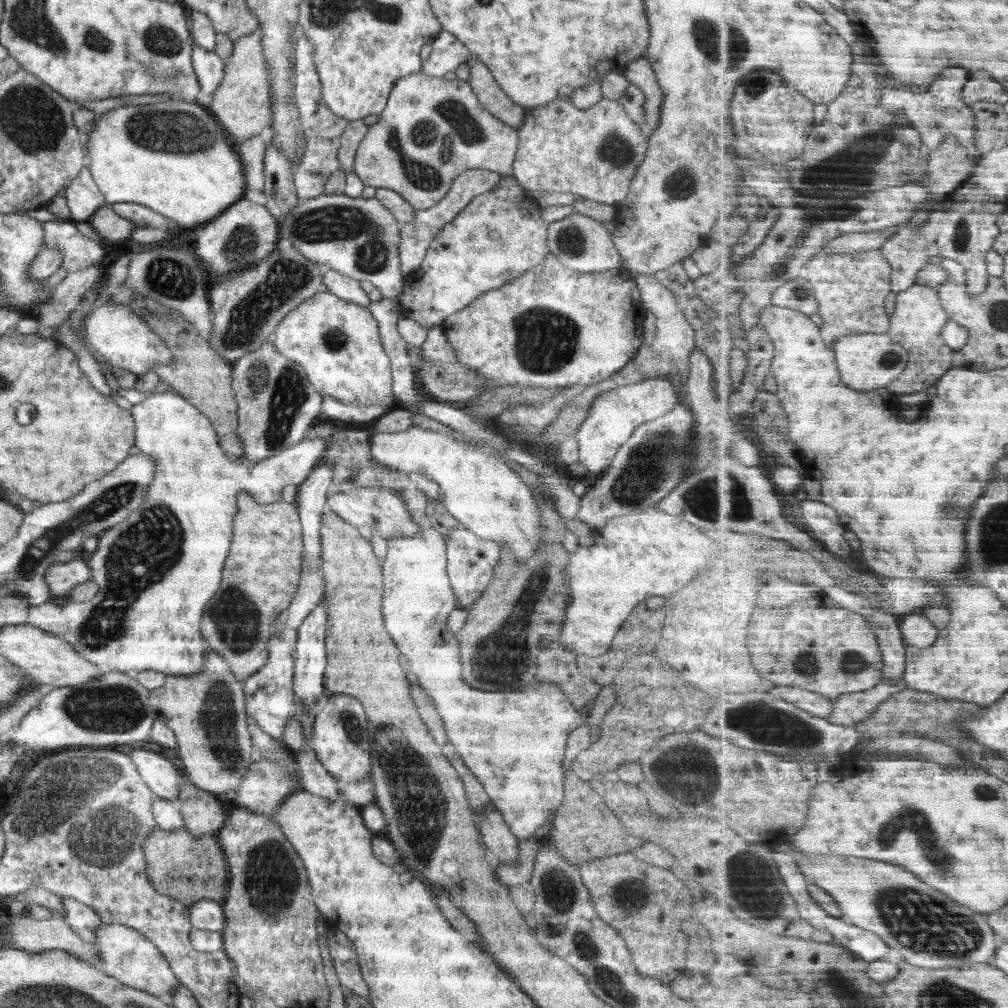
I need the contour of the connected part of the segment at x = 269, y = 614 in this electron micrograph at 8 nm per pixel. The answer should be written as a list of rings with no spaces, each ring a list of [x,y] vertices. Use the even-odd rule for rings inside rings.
[[[240,494],[238,501],[240,509],[233,521],[233,535],[223,566],[221,588],[204,608],[200,631],[212,652],[220,654],[233,675],[239,681],[243,681],[267,664],[268,641],[276,631],[274,620],[281,617],[290,607],[299,587],[304,547],[299,512],[294,504],[280,500],[261,505],[246,494]]]

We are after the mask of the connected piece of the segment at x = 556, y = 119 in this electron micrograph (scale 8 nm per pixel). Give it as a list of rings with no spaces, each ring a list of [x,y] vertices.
[[[604,97],[590,108],[584,110],[574,107],[569,99],[553,100],[544,106],[539,106],[539,108],[527,109],[524,124],[517,130],[517,134],[519,138],[519,148],[516,152],[516,160],[514,160],[513,164],[513,177],[522,189],[528,193],[547,192],[552,194],[574,194],[582,198],[609,205],[617,205],[626,198],[628,190],[630,189],[630,183],[632,183],[632,179],[634,179],[638,167],[642,164],[642,161],[644,161],[646,153],[648,153],[648,137],[642,133],[640,125],[630,120],[630,117],[628,117],[624,111],[624,107],[617,100],[610,100]]]

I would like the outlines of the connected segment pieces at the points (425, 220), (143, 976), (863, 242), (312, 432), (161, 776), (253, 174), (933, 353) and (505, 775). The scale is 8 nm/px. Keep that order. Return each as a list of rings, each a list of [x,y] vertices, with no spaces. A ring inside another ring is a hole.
[[[483,168],[468,169],[462,172],[452,184],[450,191],[443,196],[438,204],[426,210],[415,209],[413,219],[407,223],[400,224],[400,266],[401,271],[405,276],[418,270],[418,267],[423,263],[426,253],[432,240],[440,232],[440,229],[456,218],[459,213],[468,203],[480,194],[490,192],[494,188],[498,188],[502,176],[496,172],[491,172]]]
[[[100,923],[95,930],[95,945],[99,952],[99,969],[122,984],[157,997],[161,994],[172,994],[178,985],[182,985],[164,955],[143,934],[133,928],[118,923]]]
[[[903,226],[887,228],[876,232],[856,232],[840,236],[839,239],[832,240],[821,252],[830,253],[860,253],[863,251],[874,251],[882,249],[883,246],[894,236]]]
[[[321,417],[312,428],[307,431],[306,439],[322,437],[326,442],[325,453],[319,459],[318,464],[328,463],[333,468],[333,479],[335,483],[352,483],[359,487],[364,486],[387,486],[387,488],[414,489],[416,483],[410,478],[410,473],[399,473],[383,464],[373,462],[371,458],[371,434],[368,431],[352,429],[336,430],[325,417]]]
[[[136,748],[128,750],[128,755],[136,765],[142,780],[154,795],[174,802],[180,792],[180,779],[182,773],[178,767],[160,753],[149,749]]]
[[[260,134],[250,136],[244,143],[237,144],[239,161],[241,161],[246,179],[247,190],[257,190],[262,193],[264,181],[264,158],[266,146]]]
[[[916,284],[907,291],[897,295],[896,311],[891,315],[891,331],[889,332],[896,342],[903,344],[911,353],[911,360],[907,370],[887,386],[899,397],[919,393],[924,395],[931,386],[938,386],[938,382],[948,371],[954,369],[953,349],[943,337],[944,329],[951,321],[951,316],[943,305],[939,291],[926,284]]]
[[[414,536],[411,537],[396,537],[391,538],[387,542],[387,555],[386,560],[381,563],[383,568],[383,592],[384,602],[382,602],[382,614],[384,614],[385,628],[388,630],[388,634],[392,636],[392,640],[396,642],[396,646],[400,648],[400,652],[404,654],[406,662],[410,664],[410,672],[416,674],[420,686],[424,688],[427,695],[434,700],[442,720],[444,720],[444,726],[446,726],[446,736],[450,740],[450,744],[456,748],[458,756],[464,760],[464,764],[468,766],[468,770],[482,782],[482,786],[486,788],[486,794],[490,797],[492,804],[502,813],[504,822],[509,826],[510,832],[514,834],[518,840],[528,840],[530,837],[535,837],[535,832],[544,824],[550,823],[555,815],[555,810],[560,806],[560,803],[564,798],[564,786],[562,782],[564,780],[564,770],[562,770],[562,758],[564,758],[564,750],[566,750],[566,740],[571,732],[576,730],[583,724],[580,711],[576,710],[573,704],[565,697],[565,694],[557,687],[557,684],[553,682],[540,682],[532,688],[528,687],[526,690],[512,690],[512,694],[498,694],[488,693],[486,694],[464,694],[464,688],[462,688],[462,678],[460,674],[456,672],[454,674],[454,654],[458,654],[458,640],[456,636],[450,632],[447,628],[448,620],[446,612],[449,612],[453,606],[453,599],[446,597],[446,590],[442,590],[442,574],[430,574],[430,554],[428,552],[422,552],[422,542],[416,542]]]

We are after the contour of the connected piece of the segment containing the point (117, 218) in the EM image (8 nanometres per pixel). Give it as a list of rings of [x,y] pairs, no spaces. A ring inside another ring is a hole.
[[[108,205],[96,209],[87,223],[105,241],[105,244],[130,239],[135,226],[131,220],[126,220],[123,216],[116,214]]]

